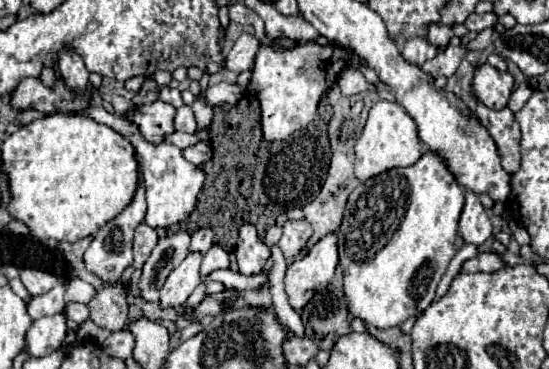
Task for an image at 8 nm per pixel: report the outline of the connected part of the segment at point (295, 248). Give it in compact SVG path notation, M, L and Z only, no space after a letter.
M286 220L282 226L282 238L278 242L286 258L294 258L306 246L312 236L312 226L306 220Z

